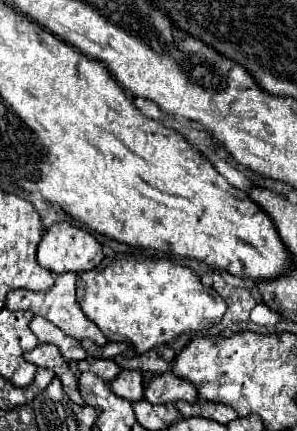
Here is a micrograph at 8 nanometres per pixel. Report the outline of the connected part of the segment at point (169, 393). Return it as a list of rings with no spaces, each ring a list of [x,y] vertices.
[[[174,372],[166,374],[144,374],[144,398],[152,404],[168,404],[168,402],[190,402],[198,400],[196,386],[192,382],[176,376]]]

